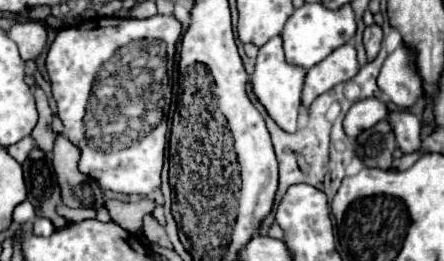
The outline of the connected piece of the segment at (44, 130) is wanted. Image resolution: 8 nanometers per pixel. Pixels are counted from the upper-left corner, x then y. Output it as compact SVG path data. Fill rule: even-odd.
M28 77L28 83L34 87L34 97L36 97L36 107L40 113L38 125L32 131L32 137L36 139L38 147L44 153L52 153L52 143L54 143L54 131L52 131L52 109L46 101L46 93L40 89L40 85L36 83L34 77Z

